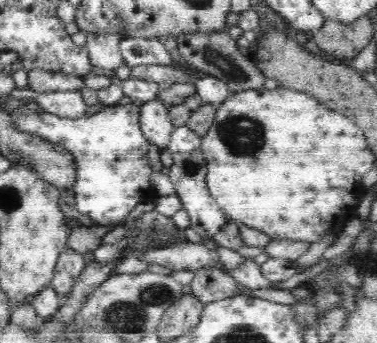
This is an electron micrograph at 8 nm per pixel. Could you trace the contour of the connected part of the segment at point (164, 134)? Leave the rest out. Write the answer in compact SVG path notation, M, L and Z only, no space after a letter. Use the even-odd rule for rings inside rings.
M158 99L148 101L141 107L141 131L150 144L157 146L160 154L169 150L170 136L175 128L168 109Z

